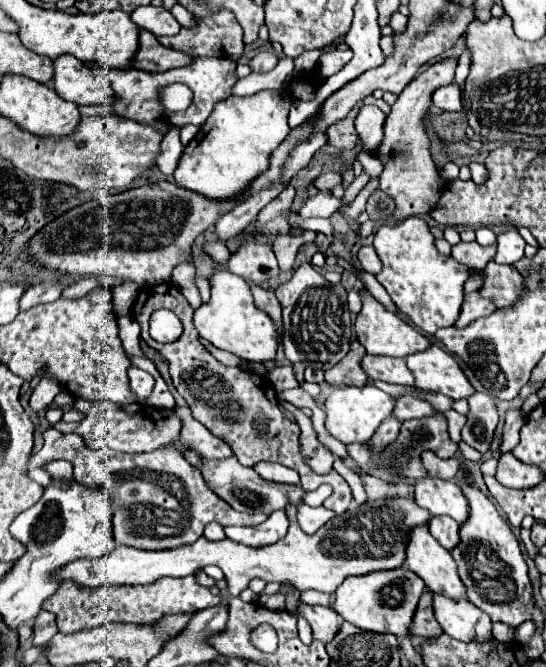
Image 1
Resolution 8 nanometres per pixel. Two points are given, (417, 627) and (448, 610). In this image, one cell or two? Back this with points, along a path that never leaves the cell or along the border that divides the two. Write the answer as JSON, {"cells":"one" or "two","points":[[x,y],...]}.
{"cells":"two","points":[[433,593],[433,613],[435,619],[437,620],[437,623],[441,626],[442,632]]}

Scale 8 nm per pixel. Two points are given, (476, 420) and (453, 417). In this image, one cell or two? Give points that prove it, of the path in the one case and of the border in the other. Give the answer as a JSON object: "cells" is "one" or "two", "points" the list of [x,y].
{"cells":"two","points":[[462,440],[461,431],[465,426],[466,416]]}

